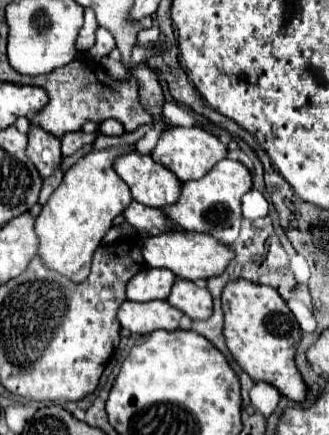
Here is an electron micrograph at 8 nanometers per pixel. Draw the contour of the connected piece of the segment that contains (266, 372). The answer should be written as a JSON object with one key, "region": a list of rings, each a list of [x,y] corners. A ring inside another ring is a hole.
{"region":[[[245,279],[231,281],[223,289],[225,311],[225,341],[235,361],[249,373],[253,381],[265,381],[281,391],[291,401],[305,401],[307,385],[295,365],[297,343],[301,341],[301,327],[283,297],[267,285],[257,285]]]}

